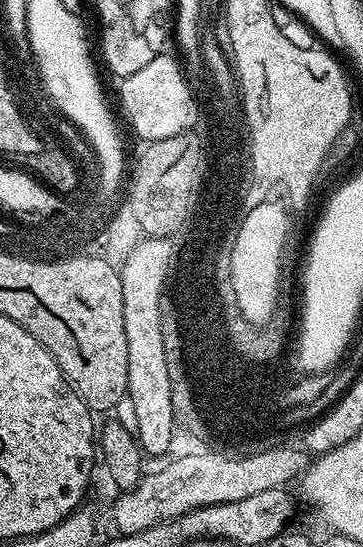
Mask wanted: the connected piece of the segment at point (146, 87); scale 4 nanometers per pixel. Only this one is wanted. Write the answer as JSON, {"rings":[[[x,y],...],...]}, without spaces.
{"rings":[[[160,52],[156,58],[149,60],[149,64],[145,64],[145,68],[137,68],[137,72],[122,79],[118,85],[123,114],[128,124],[135,129],[136,136],[143,138],[144,143],[177,136],[196,122],[197,112],[191,86],[178,60],[170,58],[167,52]]]}

